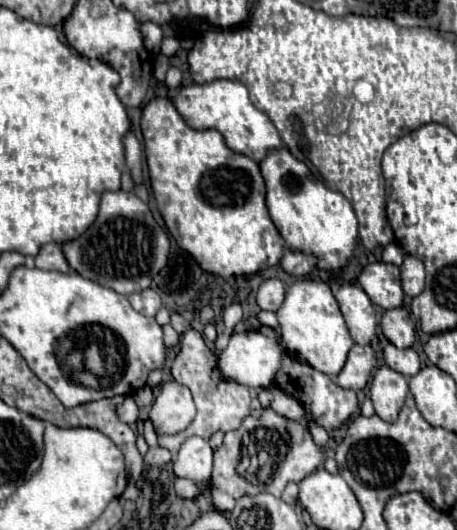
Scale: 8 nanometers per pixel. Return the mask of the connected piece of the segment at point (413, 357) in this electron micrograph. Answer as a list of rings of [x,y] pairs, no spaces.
[[[387,344],[383,350],[383,358],[389,368],[393,368],[395,372],[401,372],[403,376],[415,376],[421,368],[421,360],[415,348],[399,350],[393,344]]]

